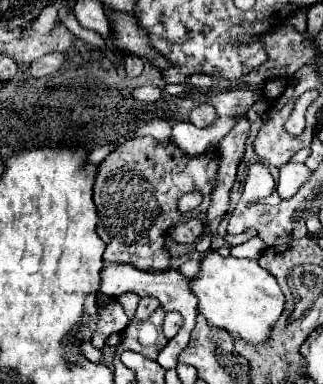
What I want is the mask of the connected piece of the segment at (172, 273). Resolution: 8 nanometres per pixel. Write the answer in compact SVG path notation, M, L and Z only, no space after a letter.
M105 262L99 276L101 276L99 292L105 292L105 294L135 292L139 296L155 296L165 310L177 310L185 320L179 330L179 352L187 346L189 334L191 334L191 330L195 326L195 318L197 318L197 296L189 288L193 278L183 276L179 270L165 270L159 274L157 272L143 272L143 270L137 270L133 264L123 264L123 262Z

